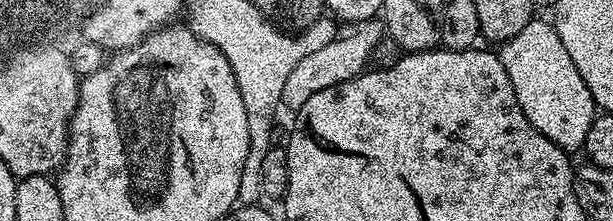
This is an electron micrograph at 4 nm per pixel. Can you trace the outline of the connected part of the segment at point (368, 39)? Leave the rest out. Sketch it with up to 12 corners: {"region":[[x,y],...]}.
{"region":[[360,22],[291,70],[281,96],[299,110],[311,95],[355,79],[386,36]]}

